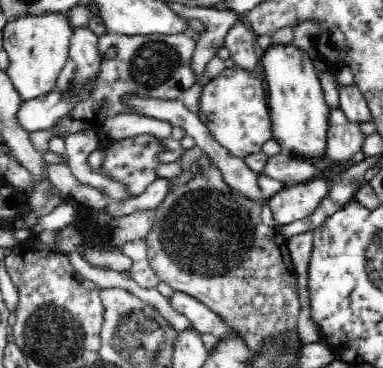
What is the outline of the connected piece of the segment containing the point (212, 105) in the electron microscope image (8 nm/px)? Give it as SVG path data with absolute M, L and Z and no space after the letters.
M225 68L218 77L203 86L199 112L196 114L216 141L244 159L249 154L262 151L262 144L273 138L267 98L261 68L253 71Z

